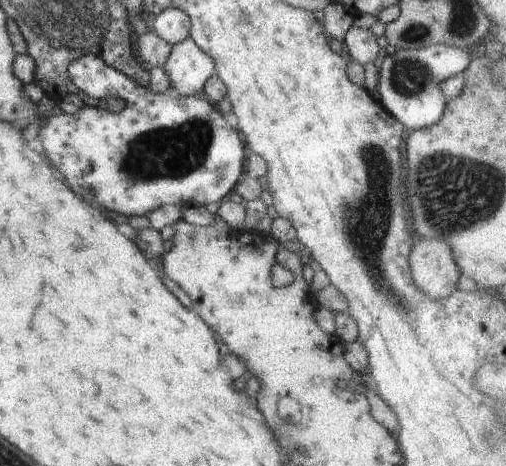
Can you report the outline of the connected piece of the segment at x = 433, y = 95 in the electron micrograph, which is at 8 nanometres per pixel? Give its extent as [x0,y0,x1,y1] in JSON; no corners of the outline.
[378,45,469,130]

